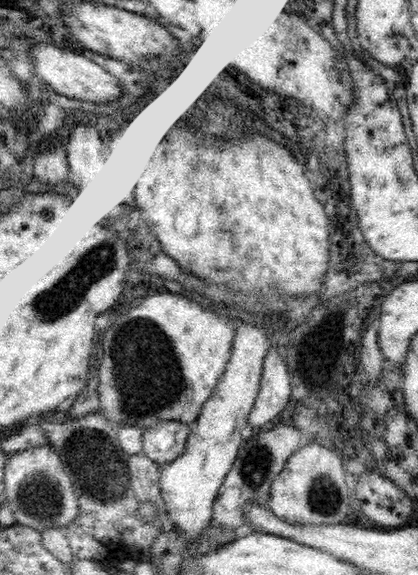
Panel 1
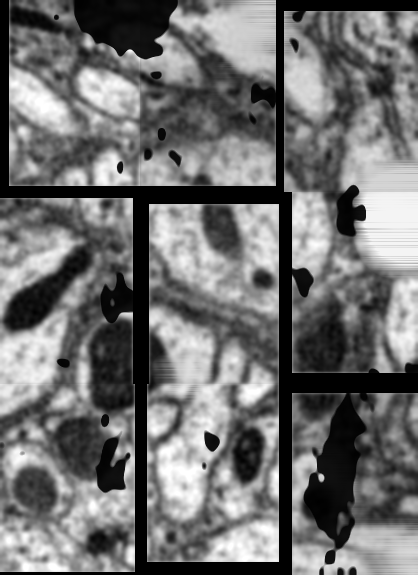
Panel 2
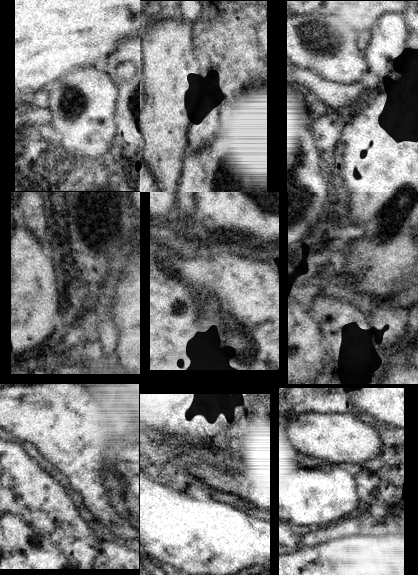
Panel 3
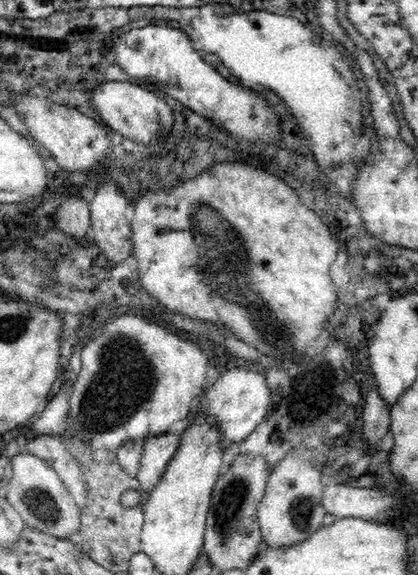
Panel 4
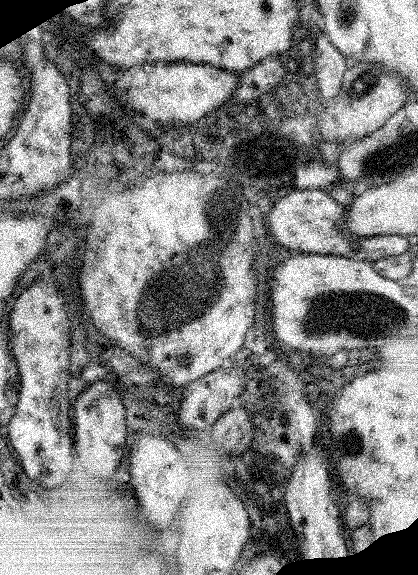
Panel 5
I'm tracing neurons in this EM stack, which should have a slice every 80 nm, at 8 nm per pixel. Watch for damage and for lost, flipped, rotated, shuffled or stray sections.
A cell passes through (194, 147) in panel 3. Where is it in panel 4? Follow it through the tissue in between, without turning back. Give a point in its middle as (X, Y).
(158, 453)

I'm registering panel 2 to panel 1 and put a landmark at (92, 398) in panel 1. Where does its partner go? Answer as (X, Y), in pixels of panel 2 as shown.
(75, 387)

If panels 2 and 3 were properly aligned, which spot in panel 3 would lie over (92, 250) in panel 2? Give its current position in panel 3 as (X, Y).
(343, 292)

